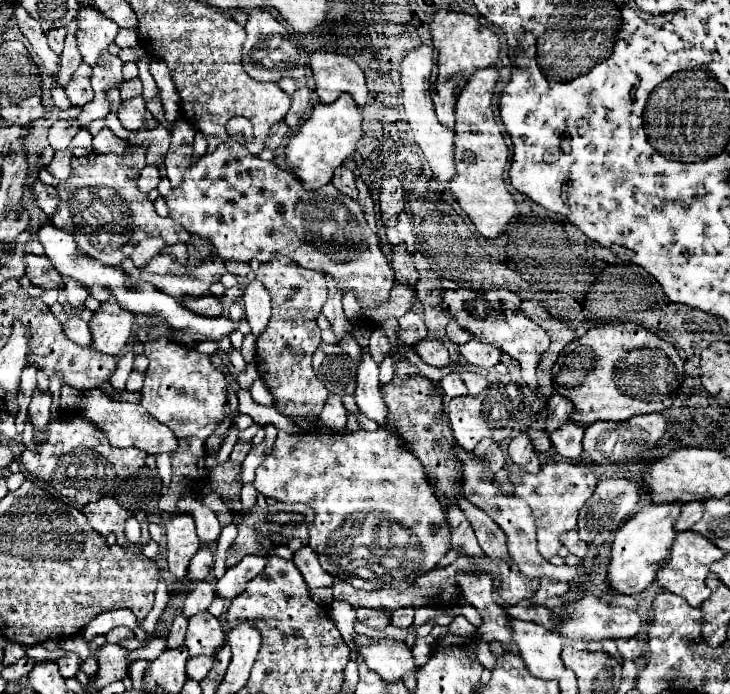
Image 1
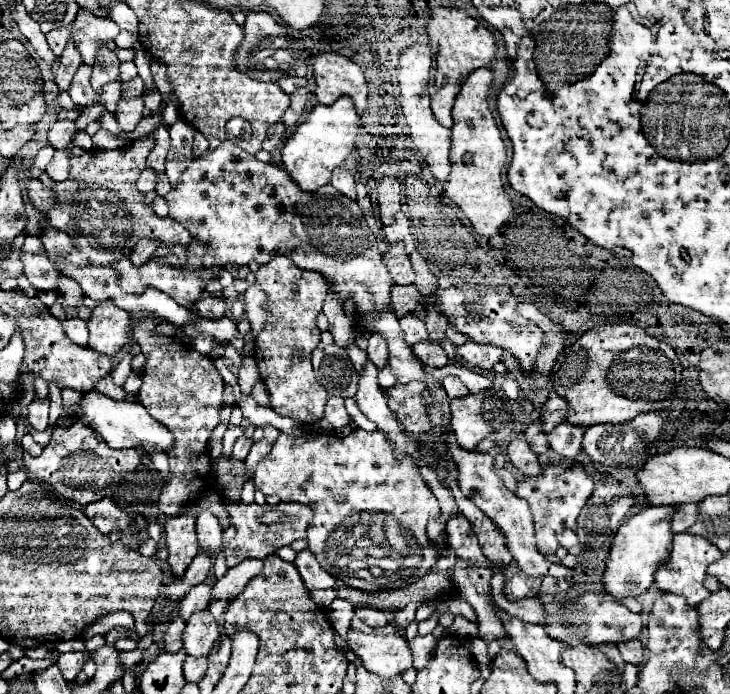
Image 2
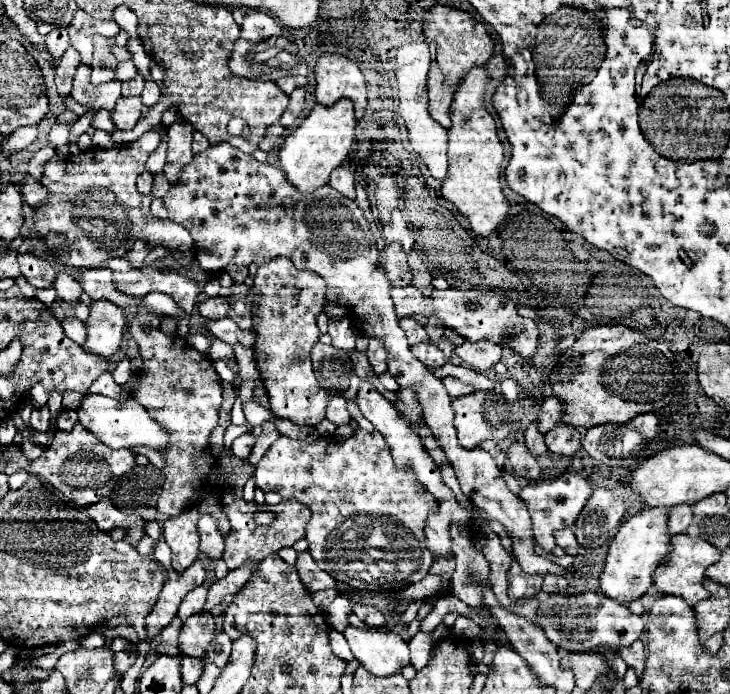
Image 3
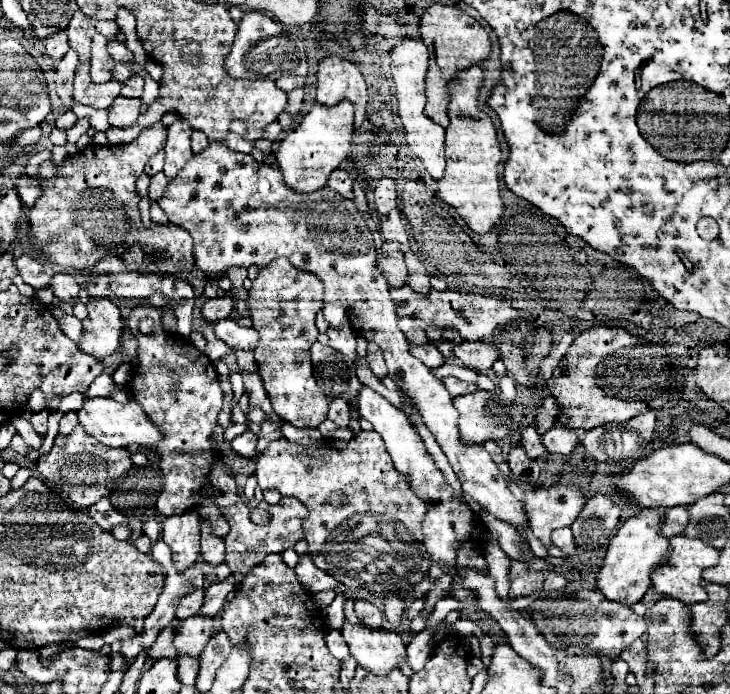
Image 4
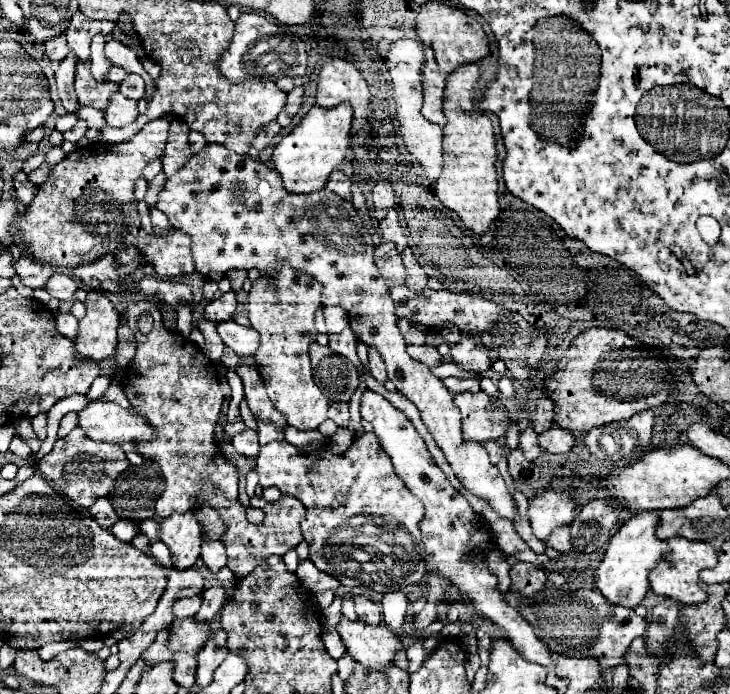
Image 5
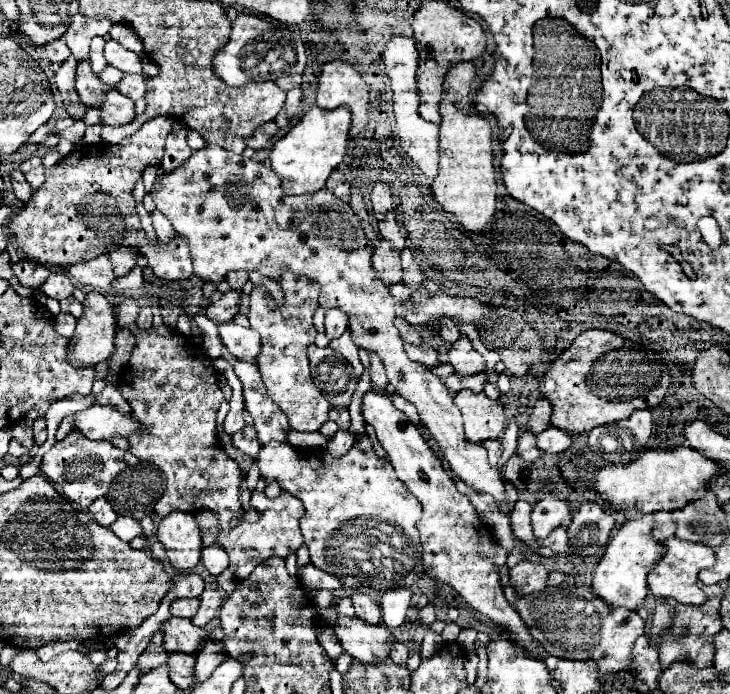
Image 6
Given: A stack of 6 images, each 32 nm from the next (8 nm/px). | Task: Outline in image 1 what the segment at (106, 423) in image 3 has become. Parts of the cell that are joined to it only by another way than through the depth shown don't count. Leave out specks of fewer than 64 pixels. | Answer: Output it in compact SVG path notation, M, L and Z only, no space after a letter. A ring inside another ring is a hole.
M92 388L88 392L82 392L80 396L80 414L92 422L96 422L108 436L112 446L118 448L128 448L128 446L136 446L148 454L162 454L162 452L176 452L178 444L176 444L176 436L174 432L160 424L158 420L152 420L152 416L148 416L148 412L144 412L142 406L136 404L128 404L128 402L114 402L110 400L100 388Z

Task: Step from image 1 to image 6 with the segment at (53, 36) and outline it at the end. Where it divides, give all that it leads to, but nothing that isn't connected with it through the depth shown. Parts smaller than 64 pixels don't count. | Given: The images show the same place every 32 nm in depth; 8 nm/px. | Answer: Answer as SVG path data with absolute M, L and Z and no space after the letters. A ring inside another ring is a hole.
M56 38L56 40L48 42L44 48L46 48L46 54L48 54L48 60L50 60L50 62L62 64L62 62L70 56L68 46L64 44L64 38Z

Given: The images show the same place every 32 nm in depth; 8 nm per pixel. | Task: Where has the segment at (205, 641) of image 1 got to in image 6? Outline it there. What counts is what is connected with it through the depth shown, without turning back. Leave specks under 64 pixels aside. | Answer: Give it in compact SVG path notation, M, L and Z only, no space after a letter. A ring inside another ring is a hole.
M170 618L164 626L164 648L168 652L186 652L194 654L200 644L208 638L208 630L194 626L190 618Z

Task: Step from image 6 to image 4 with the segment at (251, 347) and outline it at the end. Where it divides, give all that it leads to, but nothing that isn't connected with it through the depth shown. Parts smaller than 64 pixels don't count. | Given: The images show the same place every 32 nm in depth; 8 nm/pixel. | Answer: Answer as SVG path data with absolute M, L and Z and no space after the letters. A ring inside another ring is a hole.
M224 318L218 322L212 322L214 334L224 340L230 348L242 348L242 350L254 350L258 342L258 332L254 328L242 328L232 318Z

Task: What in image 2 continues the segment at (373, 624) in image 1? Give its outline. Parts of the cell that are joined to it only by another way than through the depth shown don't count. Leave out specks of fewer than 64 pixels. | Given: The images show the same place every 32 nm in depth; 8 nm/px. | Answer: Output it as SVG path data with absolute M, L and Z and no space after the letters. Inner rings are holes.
M358 606L358 608L356 608L356 616L358 616L362 622L366 622L368 626L372 626L372 628L378 628L378 626L386 626L386 624L388 624L386 612L376 610L376 608Z

